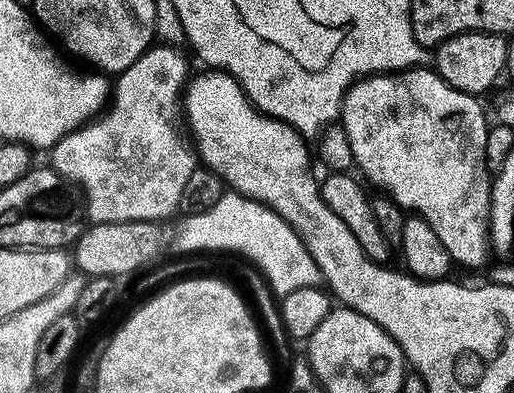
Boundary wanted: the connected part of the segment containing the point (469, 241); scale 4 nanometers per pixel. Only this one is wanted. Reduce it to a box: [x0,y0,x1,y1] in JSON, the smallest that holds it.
[340,65,491,267]

